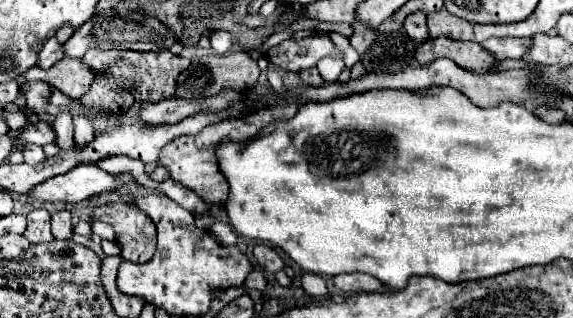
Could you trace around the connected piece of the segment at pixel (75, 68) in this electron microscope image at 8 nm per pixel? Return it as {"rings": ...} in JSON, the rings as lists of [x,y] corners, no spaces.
{"rings":[[[63,58],[49,72],[43,72],[39,68],[29,68],[25,72],[25,78],[29,82],[33,80],[43,80],[61,90],[69,98],[79,98],[89,92],[93,80],[95,80],[95,70],[87,66],[83,60],[77,58]]]}

